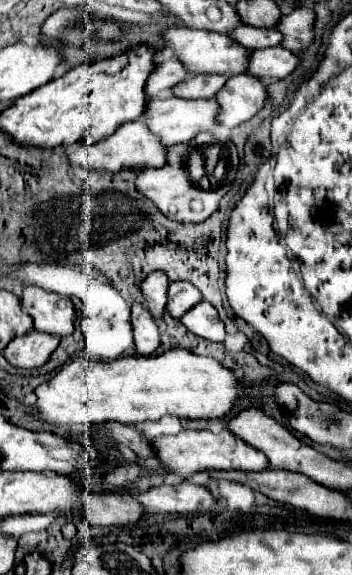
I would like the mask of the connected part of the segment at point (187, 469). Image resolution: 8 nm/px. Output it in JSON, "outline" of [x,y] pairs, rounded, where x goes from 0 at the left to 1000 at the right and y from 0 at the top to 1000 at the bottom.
{"outline":[[[642,743],[625,746],[619,753],[608,750],[511,750],[494,760],[449,760],[426,767],[443,781],[443,791],[455,798],[455,816],[460,819],[489,819],[506,823],[517,830],[545,830],[580,816],[682,816],[682,819],[756,819],[767,816],[767,802],[744,791],[744,784],[733,784],[727,777],[705,774],[699,767],[688,767],[682,760],[670,760],[659,750],[648,750]]]}

